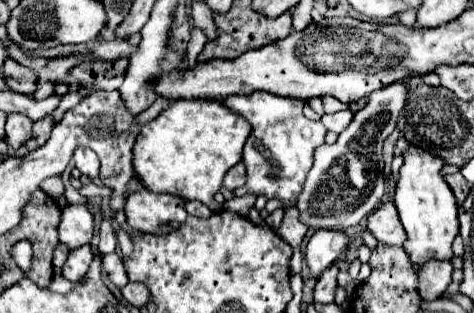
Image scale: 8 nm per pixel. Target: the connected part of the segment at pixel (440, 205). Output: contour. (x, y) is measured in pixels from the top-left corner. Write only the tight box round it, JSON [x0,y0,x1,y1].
[394,144,458,264]

